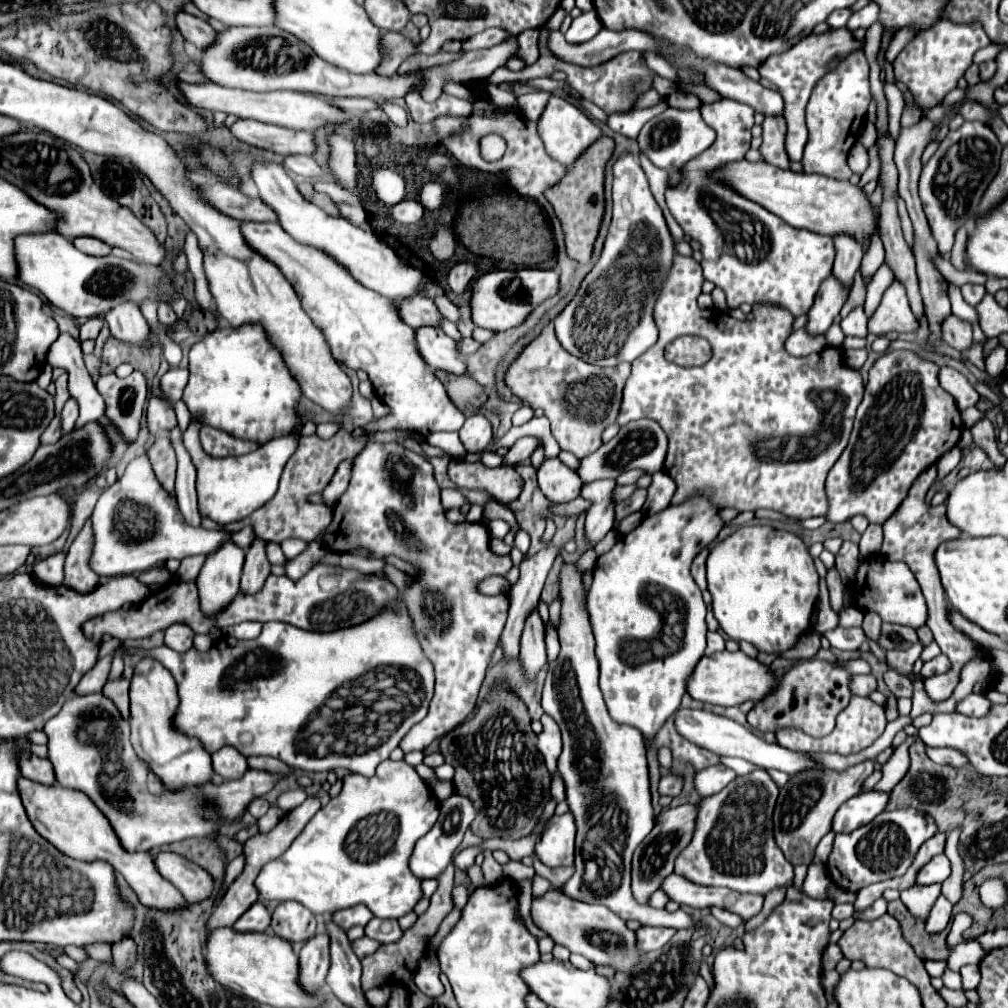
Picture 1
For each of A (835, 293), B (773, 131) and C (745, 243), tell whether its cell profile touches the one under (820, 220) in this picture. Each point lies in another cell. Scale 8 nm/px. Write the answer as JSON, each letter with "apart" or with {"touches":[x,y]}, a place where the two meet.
{"A":"apart","B":{"touches":[775,165]},"C":{"touches":[762,205]}}

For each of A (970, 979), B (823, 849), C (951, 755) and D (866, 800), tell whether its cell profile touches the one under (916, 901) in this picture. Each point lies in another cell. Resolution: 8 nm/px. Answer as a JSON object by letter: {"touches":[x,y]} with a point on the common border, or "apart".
{"A":"apart","B":"apart","C":"apart","D":"apart"}

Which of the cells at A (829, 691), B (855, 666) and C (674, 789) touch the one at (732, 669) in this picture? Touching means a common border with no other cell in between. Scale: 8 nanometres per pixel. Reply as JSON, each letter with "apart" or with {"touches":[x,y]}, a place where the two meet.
{"A":{"touches":[769,692]},"B":"apart","C":"apart"}

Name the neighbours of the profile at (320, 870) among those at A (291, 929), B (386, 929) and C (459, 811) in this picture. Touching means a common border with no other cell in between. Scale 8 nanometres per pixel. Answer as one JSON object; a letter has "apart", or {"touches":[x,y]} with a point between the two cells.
{"A":{"touches":[302,904]},"B":{"touches":[384,918]},"C":{"touches":[417,842]}}

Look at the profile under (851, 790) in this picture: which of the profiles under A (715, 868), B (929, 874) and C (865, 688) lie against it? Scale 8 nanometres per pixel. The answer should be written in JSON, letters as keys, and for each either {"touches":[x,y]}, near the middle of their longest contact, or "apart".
{"A":{"touches":[773,832]},"B":"apart","C":"apart"}

